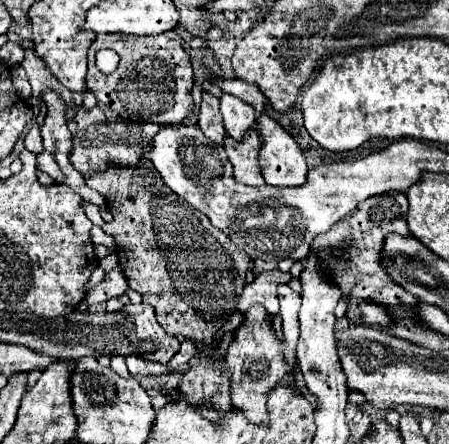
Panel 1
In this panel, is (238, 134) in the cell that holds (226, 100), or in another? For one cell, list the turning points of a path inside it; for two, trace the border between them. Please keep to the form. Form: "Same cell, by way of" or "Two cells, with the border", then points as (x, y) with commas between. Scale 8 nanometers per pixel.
Same cell, by way of (238, 107), (237, 127)

